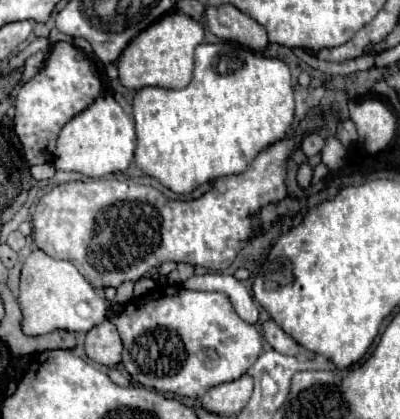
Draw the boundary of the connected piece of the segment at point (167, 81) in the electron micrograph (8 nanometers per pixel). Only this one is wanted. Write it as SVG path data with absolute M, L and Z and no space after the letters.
M173 11L161 17L157 23L147 27L139 33L131 45L121 53L117 67L119 67L119 81L127 89L141 89L141 87L163 87L163 89L183 89L189 85L193 77L193 51L203 41L203 25L195 19Z

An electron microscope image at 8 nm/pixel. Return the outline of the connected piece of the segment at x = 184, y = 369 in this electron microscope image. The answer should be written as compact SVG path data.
M181 285L157 287L143 297L131 299L119 315L111 317L111 321L123 339L123 365L135 383L191 399L203 397L203 393L215 385L239 379L257 361L263 347L261 333L235 313L223 293L189 291Z

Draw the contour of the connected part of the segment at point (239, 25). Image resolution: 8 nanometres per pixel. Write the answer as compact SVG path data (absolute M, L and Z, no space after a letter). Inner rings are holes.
M219 5L219 7L207 7L205 11L207 27L213 35L219 39L237 41L253 51L265 51L269 47L267 31L265 27L251 19L249 15L241 13L233 5Z

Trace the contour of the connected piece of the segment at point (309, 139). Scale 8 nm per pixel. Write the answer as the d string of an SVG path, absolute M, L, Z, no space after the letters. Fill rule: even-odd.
M311 133L311 135L305 135L303 137L303 143L301 143L301 151L307 155L307 157L313 157L317 155L325 145L325 139L317 133Z

